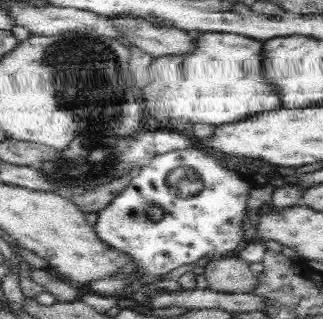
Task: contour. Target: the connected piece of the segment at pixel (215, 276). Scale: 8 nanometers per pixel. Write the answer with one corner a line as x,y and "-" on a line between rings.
240,254
209,261
203,267
207,288
228,294
254,291
256,277
248,265
248,262
244,261

